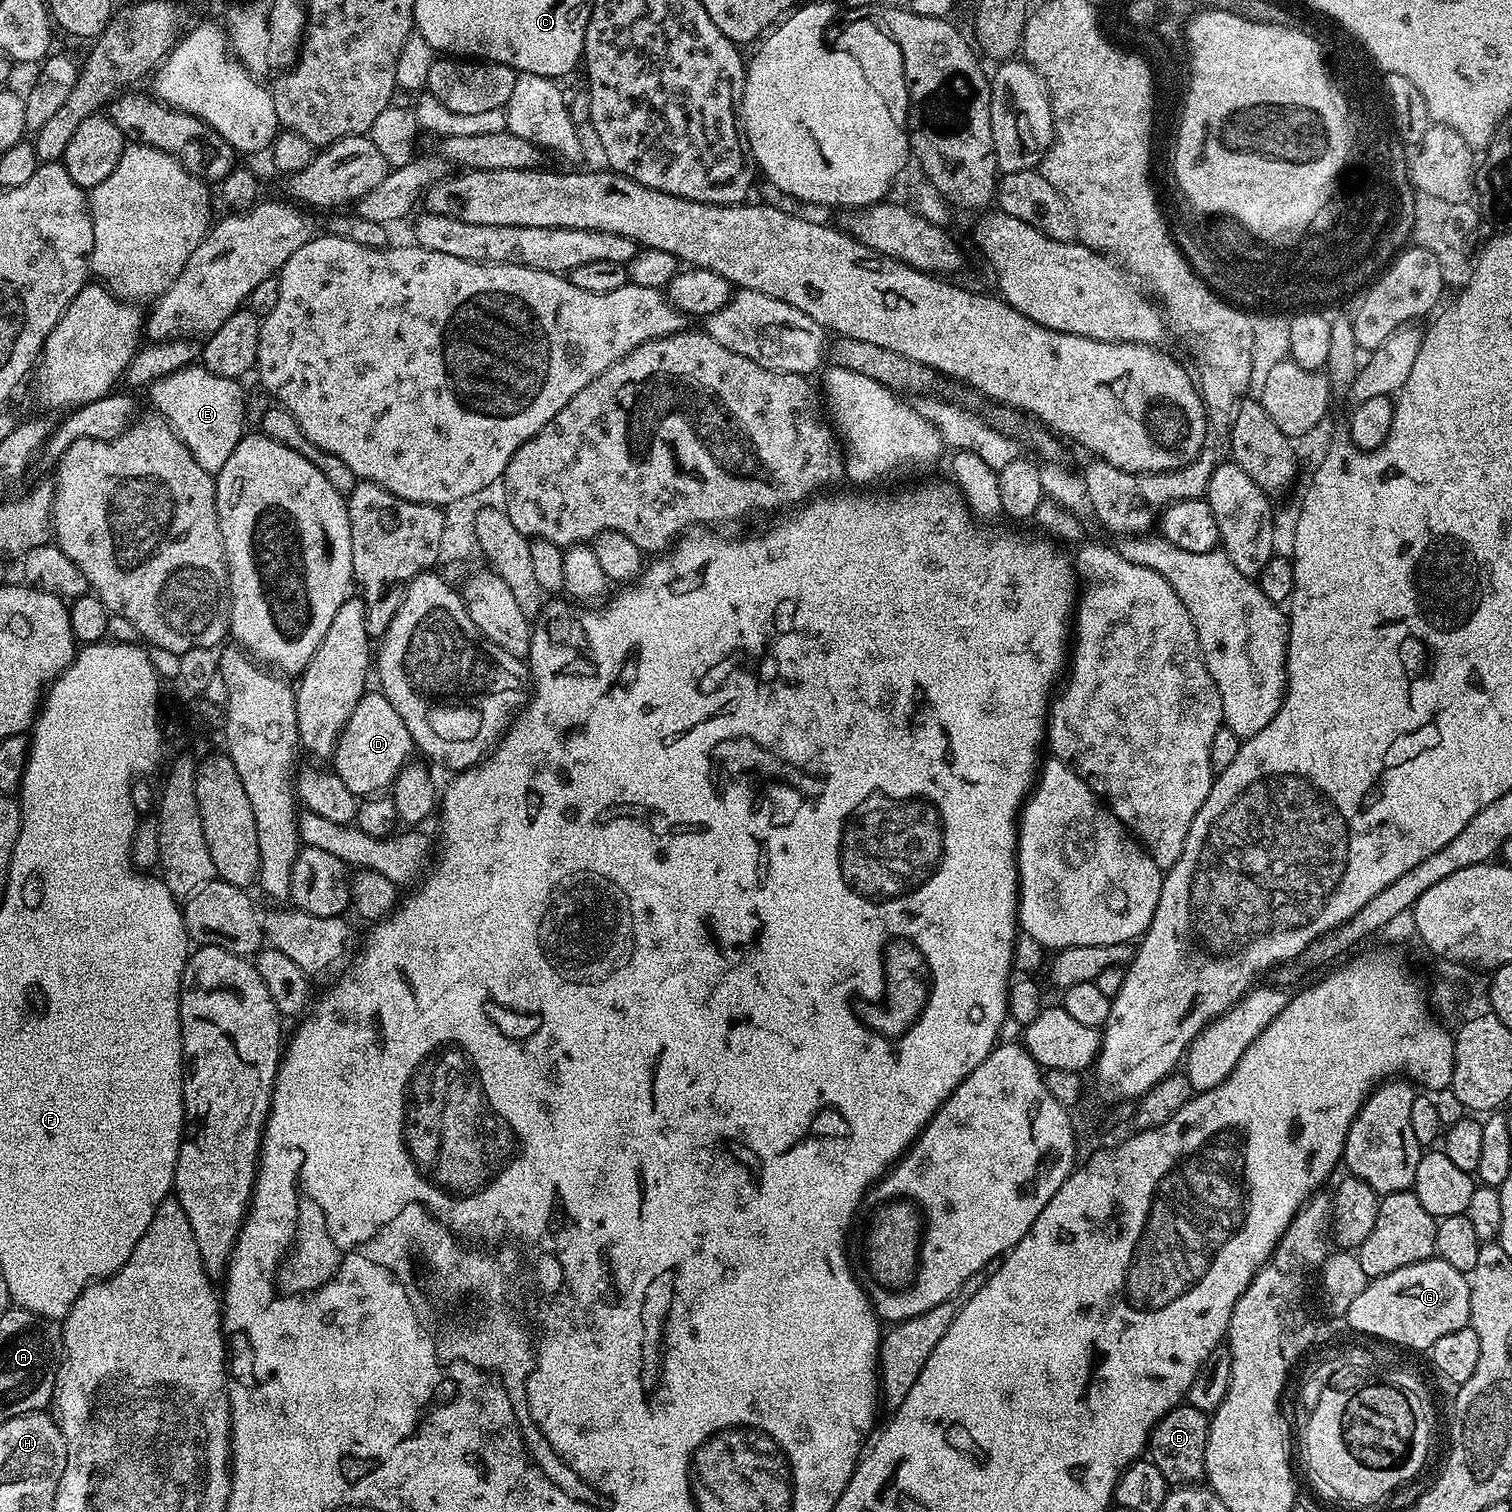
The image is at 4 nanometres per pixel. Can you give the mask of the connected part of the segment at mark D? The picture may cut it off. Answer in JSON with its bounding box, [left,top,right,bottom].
[330,690,413,798]

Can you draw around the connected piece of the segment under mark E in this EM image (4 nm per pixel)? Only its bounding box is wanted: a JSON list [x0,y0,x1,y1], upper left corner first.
[146,366,246,466]

